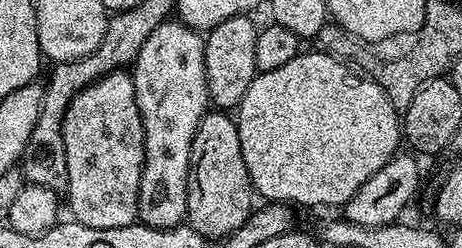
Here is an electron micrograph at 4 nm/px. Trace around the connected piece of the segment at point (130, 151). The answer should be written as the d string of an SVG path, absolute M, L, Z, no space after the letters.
M117 71L108 73L104 77L99 77L93 85L87 85L85 89L70 103L70 107L64 116L64 146L66 147L66 171L68 172L68 205L72 208L71 216L86 227L95 229L116 229L122 223L120 209L129 209L135 211L138 207L138 189L142 179L142 167L144 166L144 128L142 123L138 123L138 99L134 91L132 74L128 71Z

